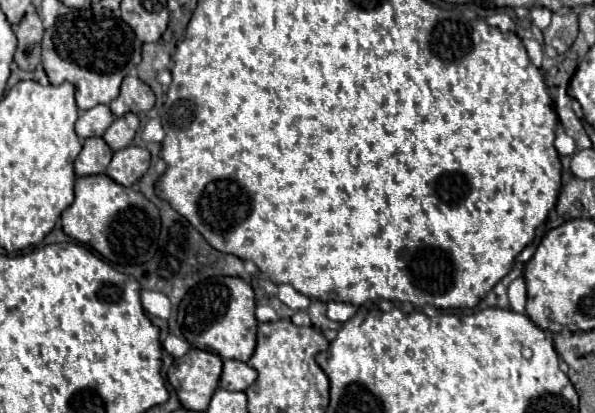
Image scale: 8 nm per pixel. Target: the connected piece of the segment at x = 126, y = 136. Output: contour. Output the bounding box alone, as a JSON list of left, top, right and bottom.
[103,113,141,151]

